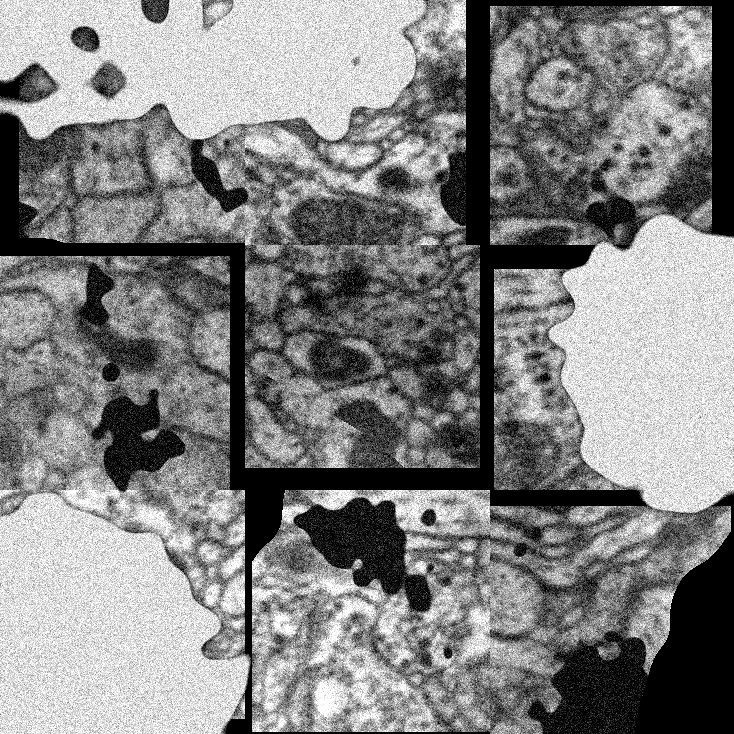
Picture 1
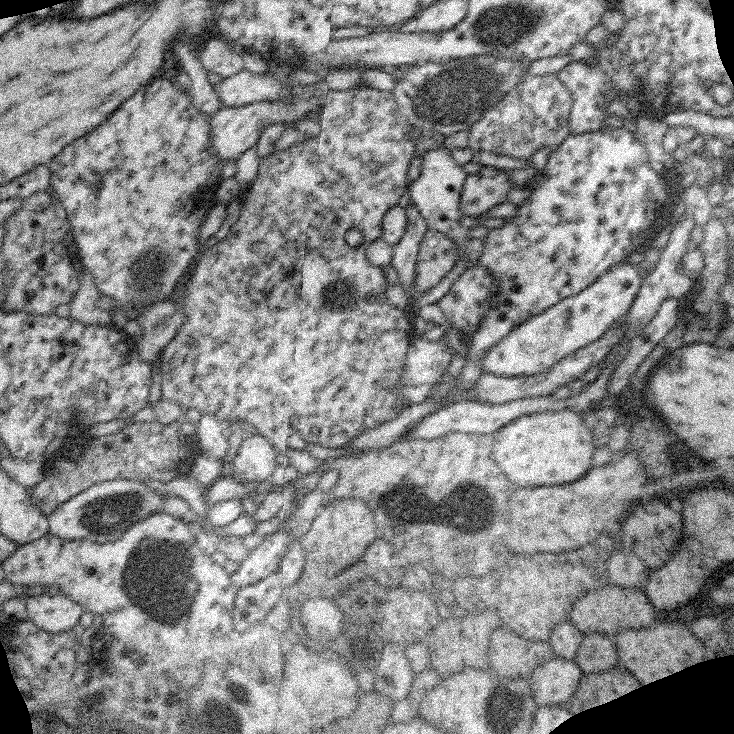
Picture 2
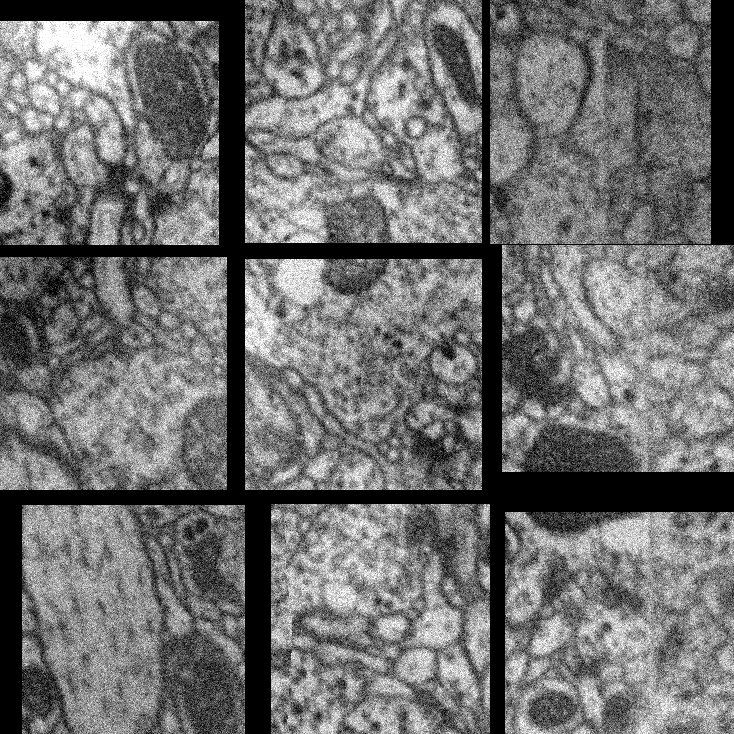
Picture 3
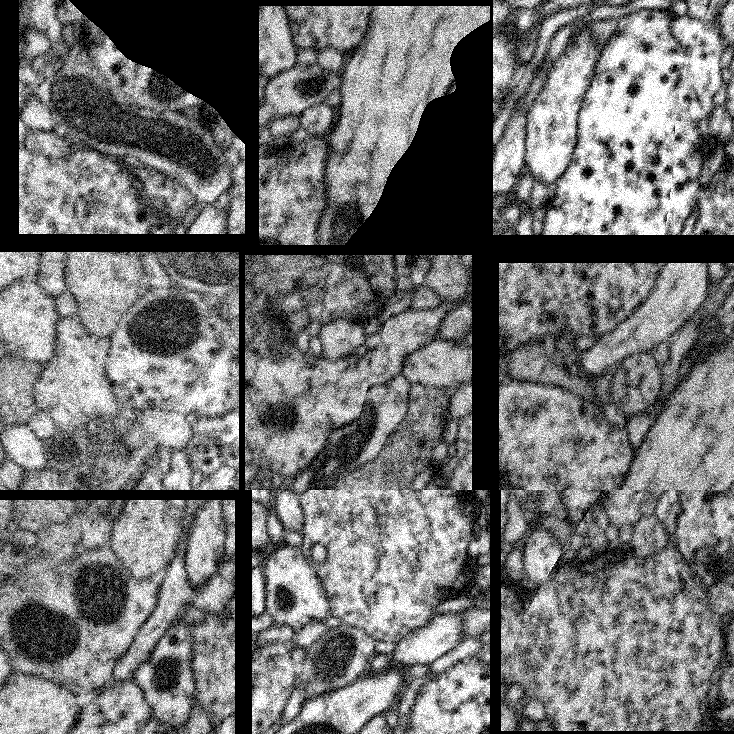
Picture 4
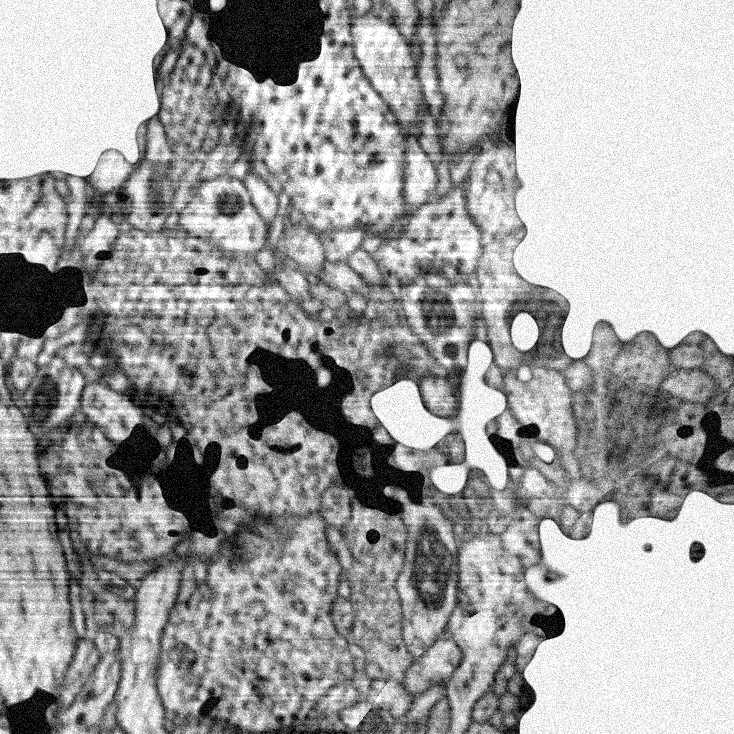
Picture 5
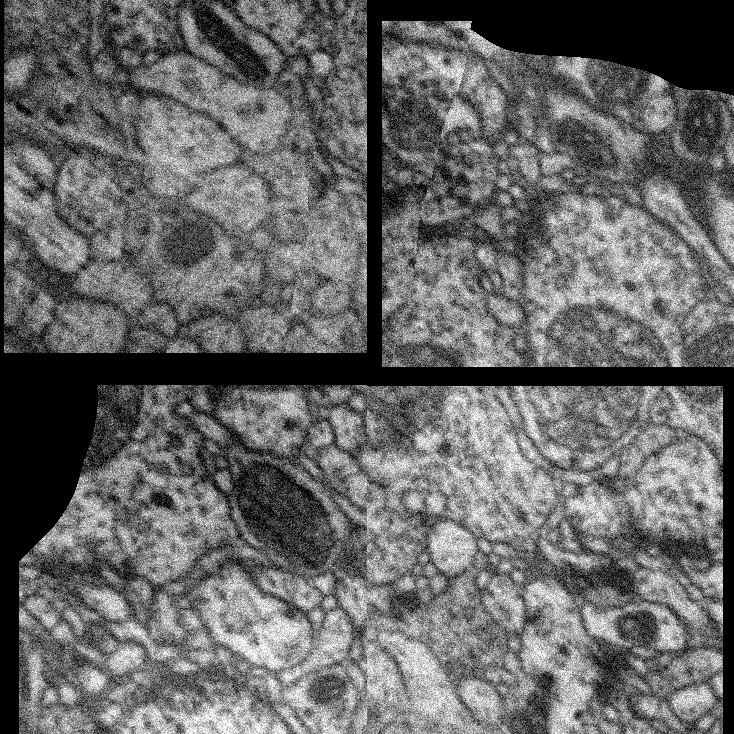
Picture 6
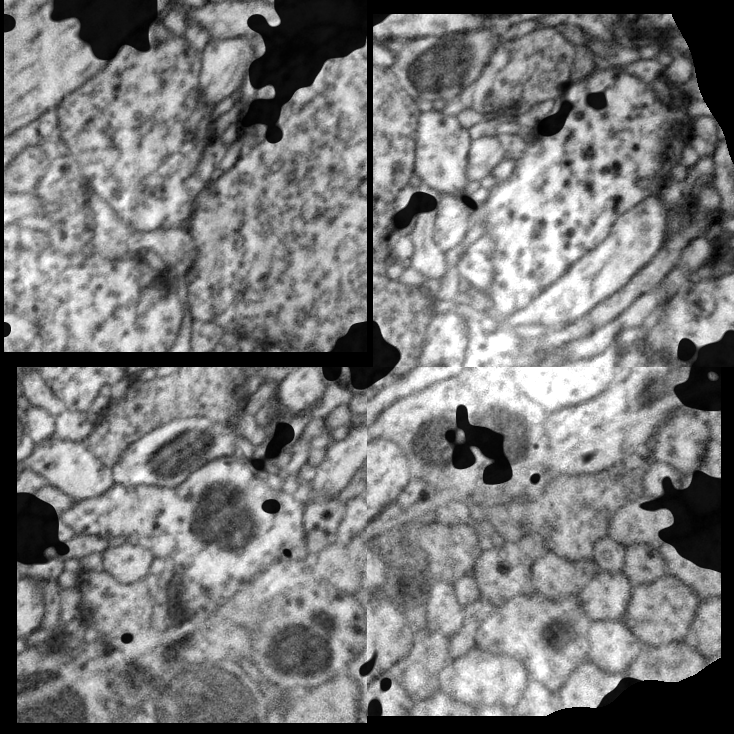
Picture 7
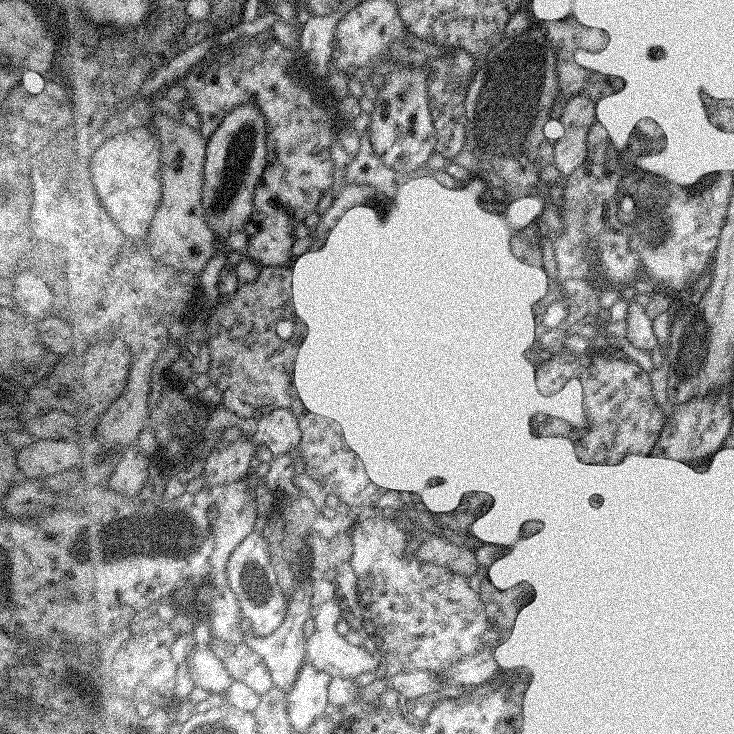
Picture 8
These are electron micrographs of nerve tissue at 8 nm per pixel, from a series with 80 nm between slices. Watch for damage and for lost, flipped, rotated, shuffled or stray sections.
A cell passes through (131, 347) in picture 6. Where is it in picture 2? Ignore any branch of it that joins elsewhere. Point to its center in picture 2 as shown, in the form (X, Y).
(597, 657)

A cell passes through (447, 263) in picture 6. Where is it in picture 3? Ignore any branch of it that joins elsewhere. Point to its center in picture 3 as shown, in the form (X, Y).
(415, 270)

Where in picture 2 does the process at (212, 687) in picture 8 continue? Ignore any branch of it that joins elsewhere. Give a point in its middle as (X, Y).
(57, 613)

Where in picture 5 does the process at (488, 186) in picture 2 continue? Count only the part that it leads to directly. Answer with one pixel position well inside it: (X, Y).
(266, 201)

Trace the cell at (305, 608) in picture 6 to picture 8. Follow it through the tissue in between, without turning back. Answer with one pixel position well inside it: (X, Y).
(449, 77)

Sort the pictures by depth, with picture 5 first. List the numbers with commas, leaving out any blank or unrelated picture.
5, 4, 7, 2, 1, 3, 8, 6

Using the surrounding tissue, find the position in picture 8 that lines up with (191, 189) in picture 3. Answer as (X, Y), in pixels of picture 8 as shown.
(499, 200)

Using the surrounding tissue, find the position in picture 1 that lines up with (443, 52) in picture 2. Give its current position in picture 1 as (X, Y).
(340, 178)

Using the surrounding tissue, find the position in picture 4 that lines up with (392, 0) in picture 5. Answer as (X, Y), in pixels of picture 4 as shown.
(508, 187)

